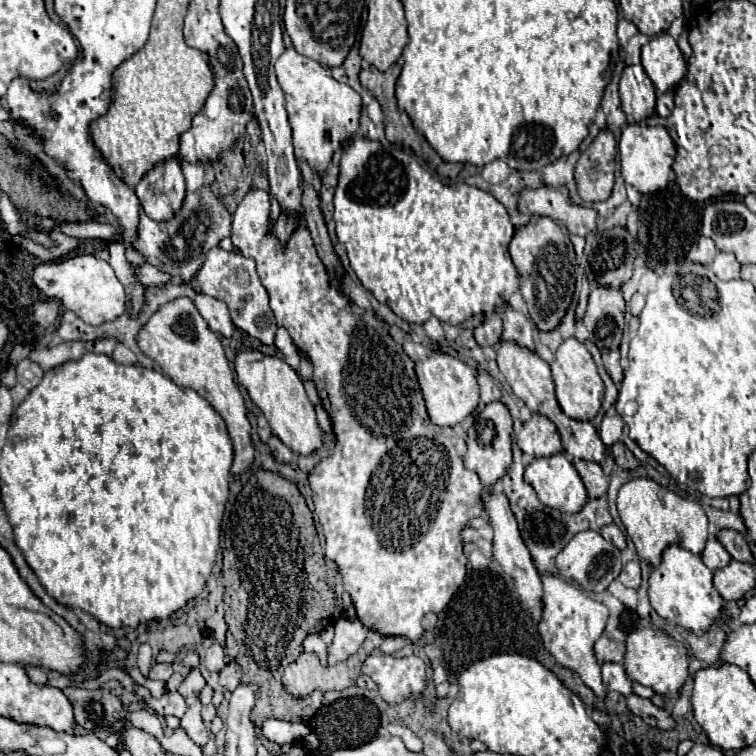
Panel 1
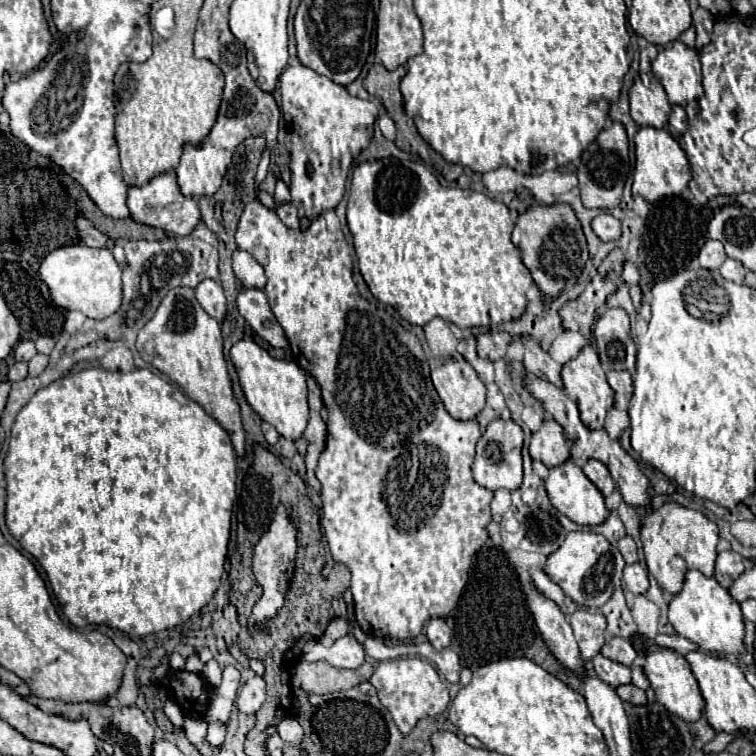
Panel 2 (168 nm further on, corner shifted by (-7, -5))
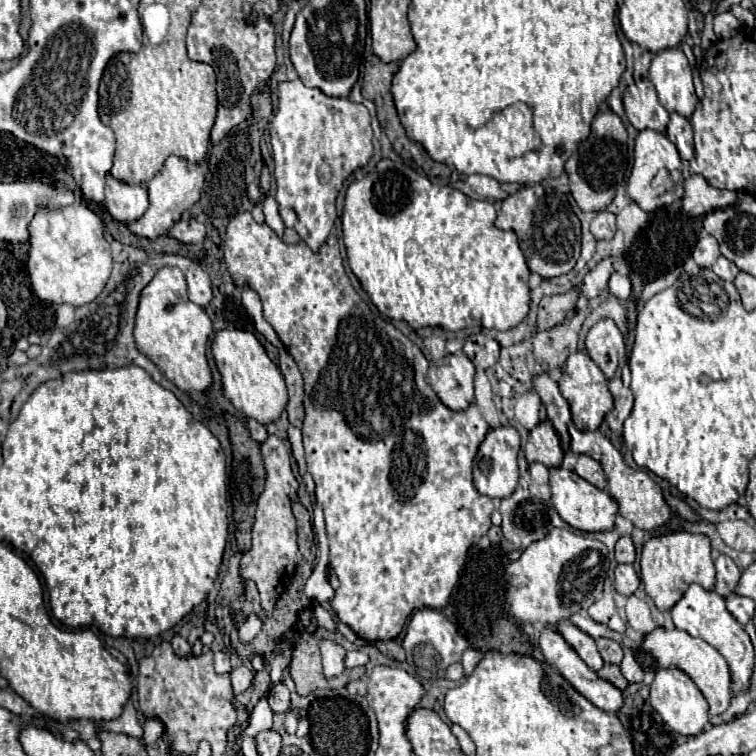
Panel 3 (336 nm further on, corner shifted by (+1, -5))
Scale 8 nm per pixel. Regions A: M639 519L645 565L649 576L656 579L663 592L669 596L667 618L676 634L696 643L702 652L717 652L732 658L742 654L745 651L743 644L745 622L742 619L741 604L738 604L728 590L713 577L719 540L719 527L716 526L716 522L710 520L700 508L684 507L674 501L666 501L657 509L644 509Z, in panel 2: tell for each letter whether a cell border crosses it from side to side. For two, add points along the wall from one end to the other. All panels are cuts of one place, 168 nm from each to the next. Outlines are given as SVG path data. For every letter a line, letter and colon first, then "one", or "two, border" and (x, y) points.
A: two, border (712, 576), (707, 576), (697, 569), (690, 568), (683, 575), (679, 591), (668, 595)

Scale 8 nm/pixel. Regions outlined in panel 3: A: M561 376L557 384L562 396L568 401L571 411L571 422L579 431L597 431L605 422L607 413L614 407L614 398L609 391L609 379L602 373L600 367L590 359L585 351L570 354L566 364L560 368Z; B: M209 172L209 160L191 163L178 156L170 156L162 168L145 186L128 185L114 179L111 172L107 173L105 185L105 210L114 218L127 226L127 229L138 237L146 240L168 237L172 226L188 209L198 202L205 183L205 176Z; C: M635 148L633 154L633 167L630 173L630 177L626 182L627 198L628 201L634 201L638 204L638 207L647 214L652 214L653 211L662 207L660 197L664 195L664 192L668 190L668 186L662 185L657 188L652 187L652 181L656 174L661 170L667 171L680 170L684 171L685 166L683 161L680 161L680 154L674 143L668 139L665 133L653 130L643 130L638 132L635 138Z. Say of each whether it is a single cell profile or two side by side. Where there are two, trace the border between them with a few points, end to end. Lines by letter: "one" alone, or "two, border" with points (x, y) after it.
A: one
B: two, border (144, 186), (147, 207), (140, 216), (124, 223)
C: one

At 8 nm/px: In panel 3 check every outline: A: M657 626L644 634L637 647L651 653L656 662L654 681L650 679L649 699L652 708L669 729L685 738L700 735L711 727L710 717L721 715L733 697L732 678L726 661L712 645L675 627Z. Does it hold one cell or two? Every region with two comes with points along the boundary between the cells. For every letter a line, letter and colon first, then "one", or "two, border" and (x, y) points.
A: two, border (657, 667), (679, 668), (705, 698), (711, 715)

